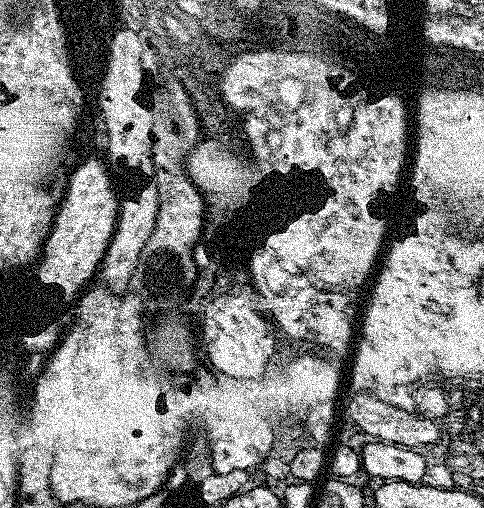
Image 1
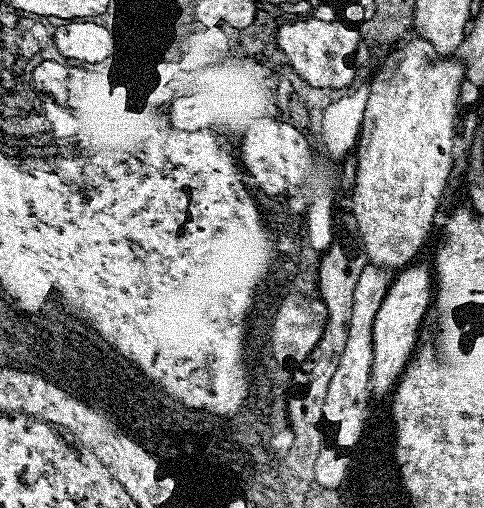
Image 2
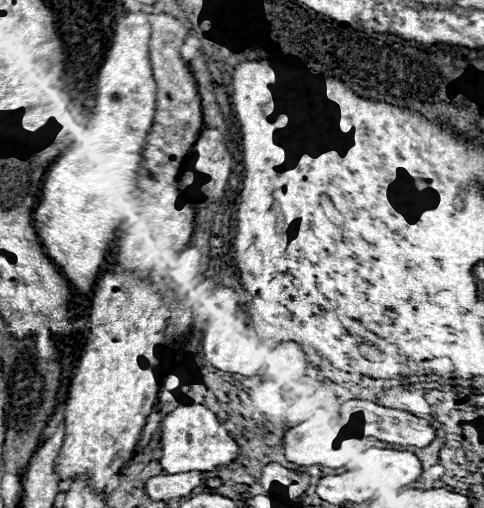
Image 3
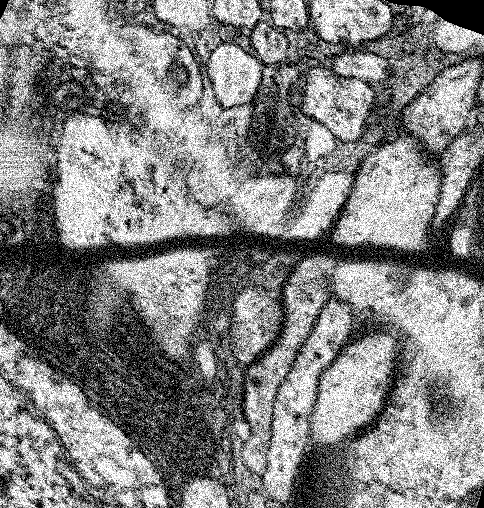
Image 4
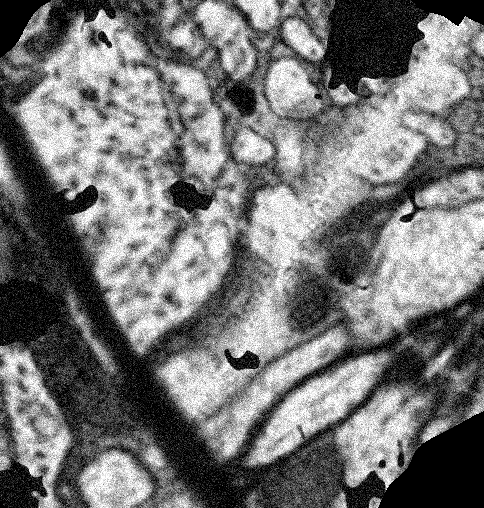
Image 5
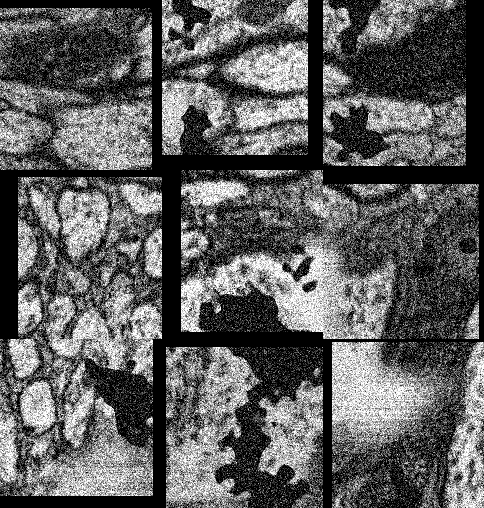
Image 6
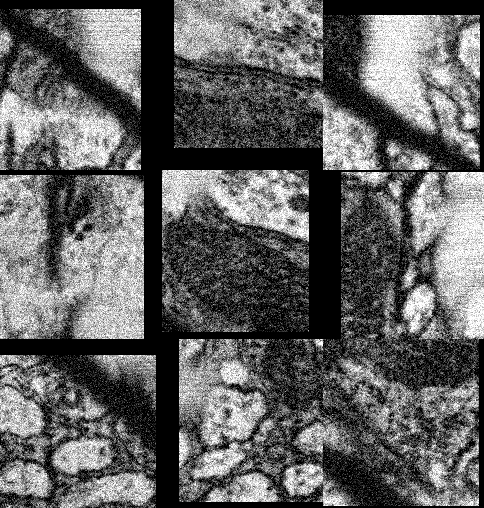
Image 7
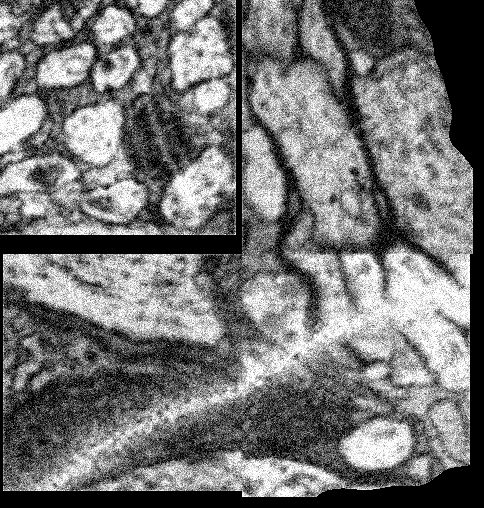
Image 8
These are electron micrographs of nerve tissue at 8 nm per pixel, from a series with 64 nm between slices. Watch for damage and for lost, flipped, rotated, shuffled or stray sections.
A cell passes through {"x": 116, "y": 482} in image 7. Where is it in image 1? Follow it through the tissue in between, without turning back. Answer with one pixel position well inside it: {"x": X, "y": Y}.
{"x": 446, "y": 507}

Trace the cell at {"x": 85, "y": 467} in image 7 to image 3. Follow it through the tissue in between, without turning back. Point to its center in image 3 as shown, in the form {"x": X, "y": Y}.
{"x": 389, "y": 469}

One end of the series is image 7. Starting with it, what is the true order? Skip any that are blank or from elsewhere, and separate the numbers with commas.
7, 8, 4, 6, 2, 3, 5, 1

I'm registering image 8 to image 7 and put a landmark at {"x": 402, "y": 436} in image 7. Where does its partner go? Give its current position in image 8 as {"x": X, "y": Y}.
{"x": 58, "y": 322}

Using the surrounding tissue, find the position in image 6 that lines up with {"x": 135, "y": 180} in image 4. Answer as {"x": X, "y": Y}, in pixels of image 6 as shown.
{"x": 182, "y": 404}

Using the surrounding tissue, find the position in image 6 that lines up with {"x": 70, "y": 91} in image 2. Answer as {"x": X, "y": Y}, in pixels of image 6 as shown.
{"x": 81, "y": 415}

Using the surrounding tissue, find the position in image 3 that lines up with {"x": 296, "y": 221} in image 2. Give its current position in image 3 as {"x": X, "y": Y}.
{"x": 210, "y": 272}

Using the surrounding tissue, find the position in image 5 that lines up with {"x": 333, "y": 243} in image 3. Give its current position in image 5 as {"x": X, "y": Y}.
{"x": 129, "y": 198}

